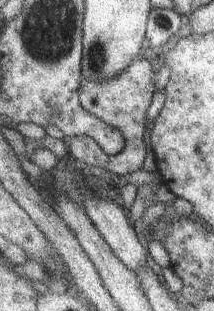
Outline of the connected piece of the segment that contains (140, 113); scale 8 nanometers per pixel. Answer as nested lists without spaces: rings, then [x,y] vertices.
[[[138,59],[129,65],[121,74],[105,82],[88,82],[81,84],[80,100],[86,111],[98,116],[102,121],[119,129],[126,138],[125,148],[118,155],[110,155],[102,146],[90,136],[76,136],[67,142],[67,152],[74,159],[74,165],[85,164],[101,167],[105,175],[116,174],[118,177],[140,171],[144,167],[144,159],[148,155],[144,145],[146,133],[146,111],[152,105],[152,97],[156,93],[154,85],[154,65],[144,59]]]

